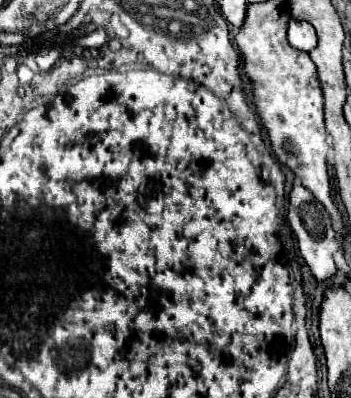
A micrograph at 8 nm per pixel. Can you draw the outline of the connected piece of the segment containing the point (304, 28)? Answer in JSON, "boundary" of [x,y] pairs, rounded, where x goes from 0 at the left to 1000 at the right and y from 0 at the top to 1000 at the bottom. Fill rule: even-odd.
{"boundary":[[[829,50],[823,55],[823,111],[858,131],[886,131],[903,116],[903,80],[886,70],[886,60],[863,50]]]}

